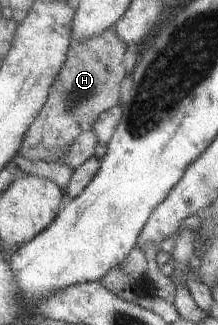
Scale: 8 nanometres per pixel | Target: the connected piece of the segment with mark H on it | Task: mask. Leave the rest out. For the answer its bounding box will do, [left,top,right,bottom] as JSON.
[19,25,127,162]

